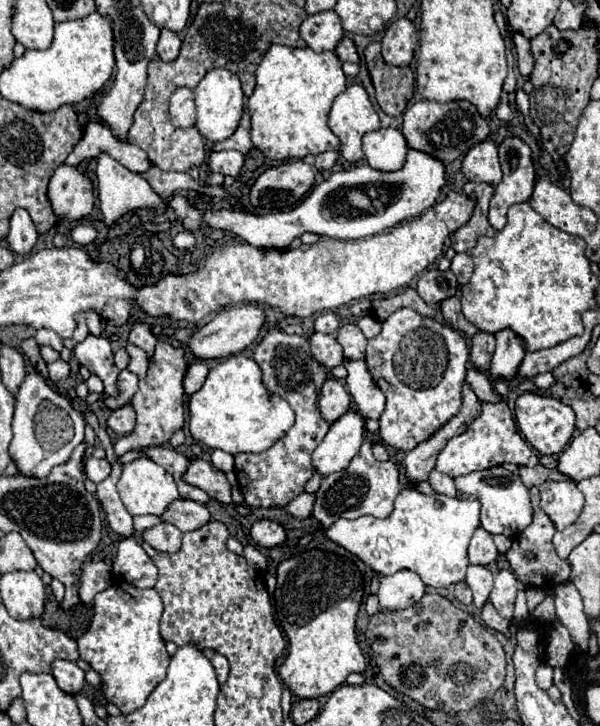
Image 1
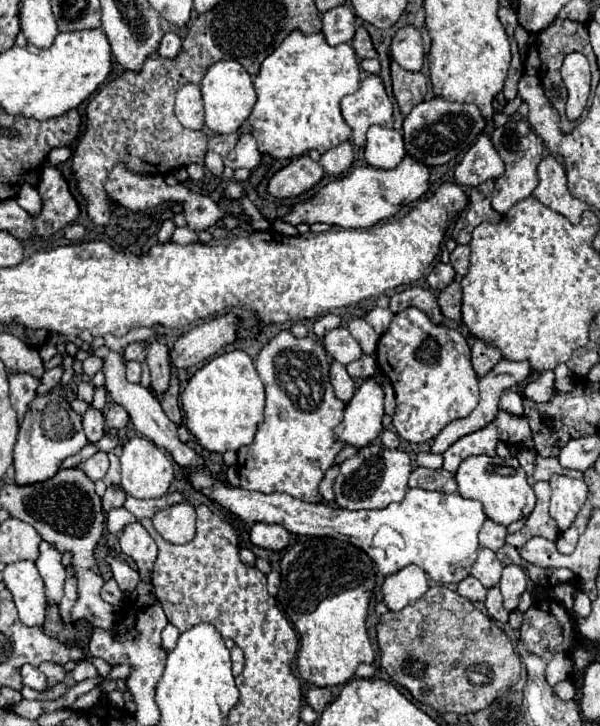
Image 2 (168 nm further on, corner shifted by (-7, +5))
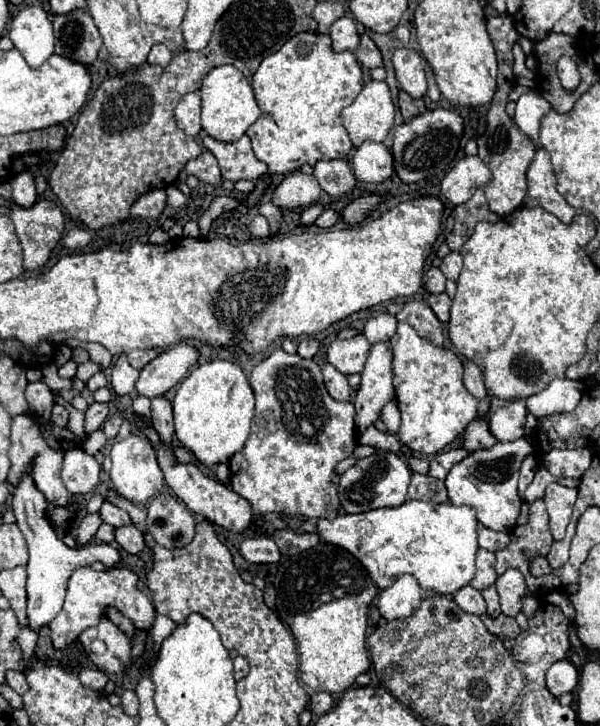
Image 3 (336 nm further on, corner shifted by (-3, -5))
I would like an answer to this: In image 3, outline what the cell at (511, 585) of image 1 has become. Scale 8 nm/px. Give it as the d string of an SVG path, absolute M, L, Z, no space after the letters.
M509 568L503 576L497 578L495 586L497 586L499 598L501 598L501 612L507 616L517 616L517 612L521 610L521 604L523 604L523 596L527 592L523 574L515 568Z

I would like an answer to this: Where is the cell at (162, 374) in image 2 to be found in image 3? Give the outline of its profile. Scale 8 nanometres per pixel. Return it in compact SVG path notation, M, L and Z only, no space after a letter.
M163 396L159 398L151 398L151 422L153 428L159 432L161 440L165 444L171 444L173 440L173 410L171 410L171 402Z

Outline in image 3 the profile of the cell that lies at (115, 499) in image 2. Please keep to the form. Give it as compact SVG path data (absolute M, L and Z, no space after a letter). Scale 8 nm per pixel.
M95 512L95 514L85 514L83 516L83 520L79 522L79 526L77 526L77 536L79 536L79 544L87 544L93 536L95 536L95 532L97 532L97 528L101 526L101 518L99 518L99 512Z

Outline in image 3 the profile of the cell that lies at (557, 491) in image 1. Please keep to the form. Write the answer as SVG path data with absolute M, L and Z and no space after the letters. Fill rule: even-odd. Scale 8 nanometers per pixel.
M553 482L547 486L543 501L549 515L549 529L555 541L565 536L565 528L573 514L578 488L569 488ZM555 530L555 532L553 532Z

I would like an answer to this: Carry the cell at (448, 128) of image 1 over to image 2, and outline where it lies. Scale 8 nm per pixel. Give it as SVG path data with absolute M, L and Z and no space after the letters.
M431 98L417 104L403 122L403 138L405 150L415 160L427 166L441 166L459 154L467 152L471 144L477 140L479 132L485 128L485 120L475 104L457 104L443 98Z

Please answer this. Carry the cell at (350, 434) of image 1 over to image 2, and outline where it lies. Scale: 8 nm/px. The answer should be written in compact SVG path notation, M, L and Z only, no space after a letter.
M377 370L373 376L365 378L351 402L345 408L345 416L341 424L335 428L335 436L345 444L367 446L381 432L383 418L383 384L387 378Z

